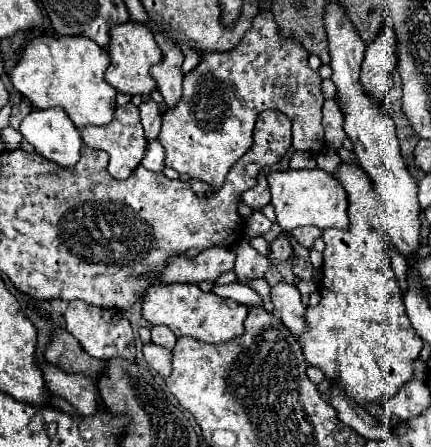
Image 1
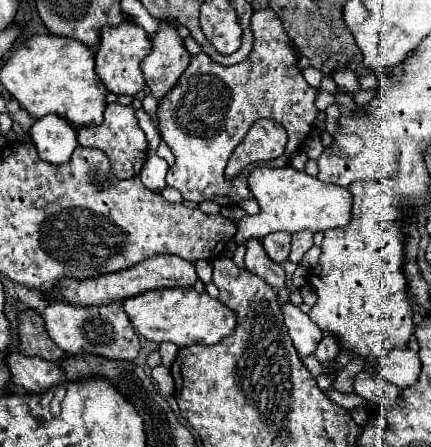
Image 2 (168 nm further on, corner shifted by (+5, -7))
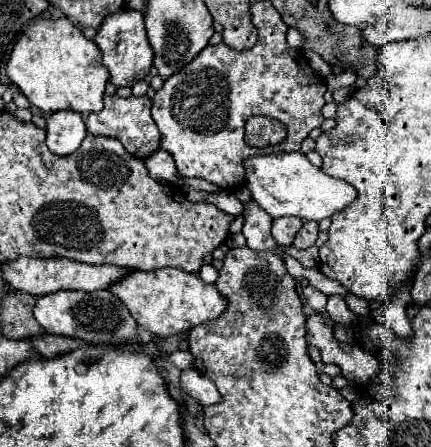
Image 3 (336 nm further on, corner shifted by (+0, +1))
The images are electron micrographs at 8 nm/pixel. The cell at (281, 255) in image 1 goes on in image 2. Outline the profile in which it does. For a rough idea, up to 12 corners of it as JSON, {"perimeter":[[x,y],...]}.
{"perimeter":[[271,233],[263,239],[269,259],[287,261],[289,233]]}

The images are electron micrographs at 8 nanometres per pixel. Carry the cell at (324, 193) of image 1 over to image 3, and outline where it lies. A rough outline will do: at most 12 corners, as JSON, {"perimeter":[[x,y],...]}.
{"perimeter":[[302,151],[244,161],[246,187],[274,219],[322,221],[356,189]]}

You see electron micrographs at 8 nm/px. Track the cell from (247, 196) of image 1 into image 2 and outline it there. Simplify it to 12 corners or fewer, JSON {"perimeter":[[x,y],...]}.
{"perimeter":[[255,11],[245,61],[201,51],[159,101],[167,185],[195,203],[253,199],[223,175],[257,119],[287,151],[319,113],[293,41]]}

